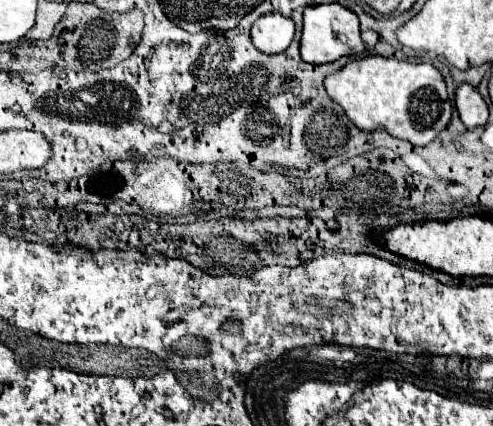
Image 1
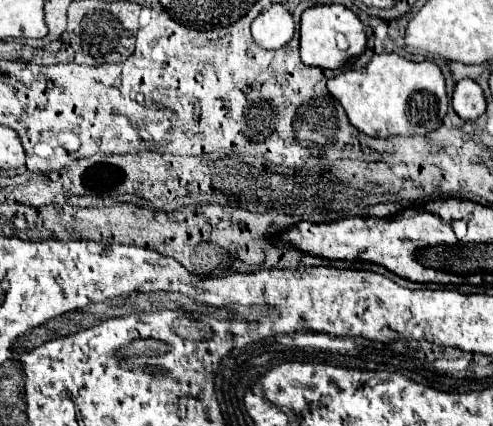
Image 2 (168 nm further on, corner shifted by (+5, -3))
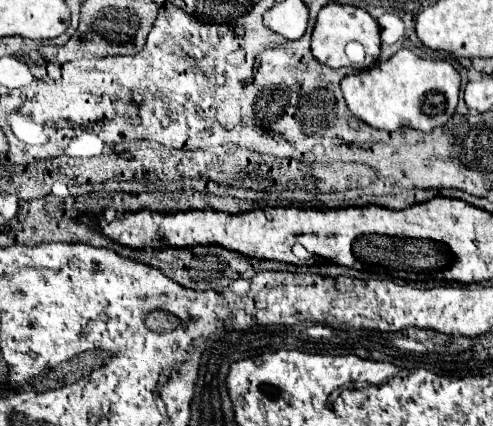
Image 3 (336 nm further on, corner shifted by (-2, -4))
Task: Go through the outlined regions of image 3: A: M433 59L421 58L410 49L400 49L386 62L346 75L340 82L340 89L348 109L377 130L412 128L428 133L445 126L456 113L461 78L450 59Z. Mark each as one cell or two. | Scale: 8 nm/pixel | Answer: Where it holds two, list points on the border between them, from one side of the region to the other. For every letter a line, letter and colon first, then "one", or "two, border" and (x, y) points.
A: one

